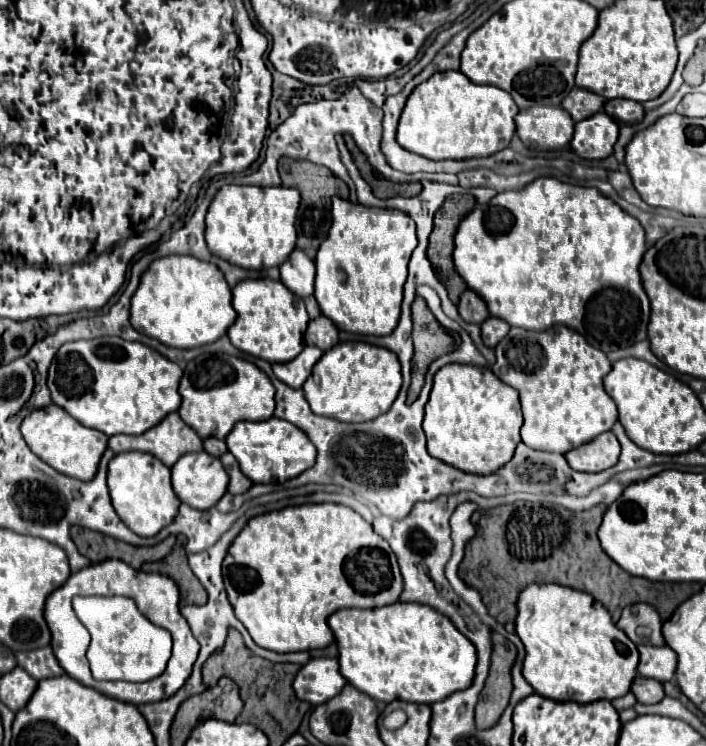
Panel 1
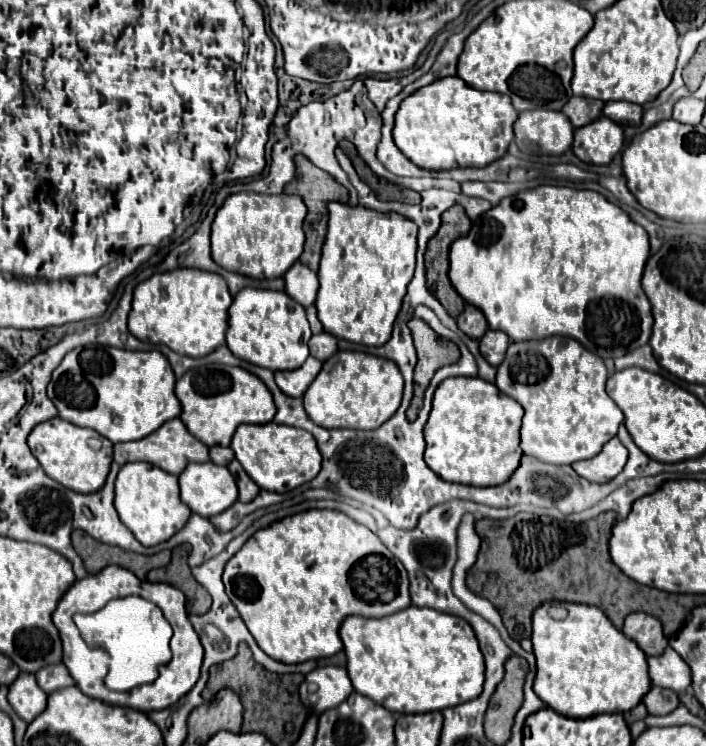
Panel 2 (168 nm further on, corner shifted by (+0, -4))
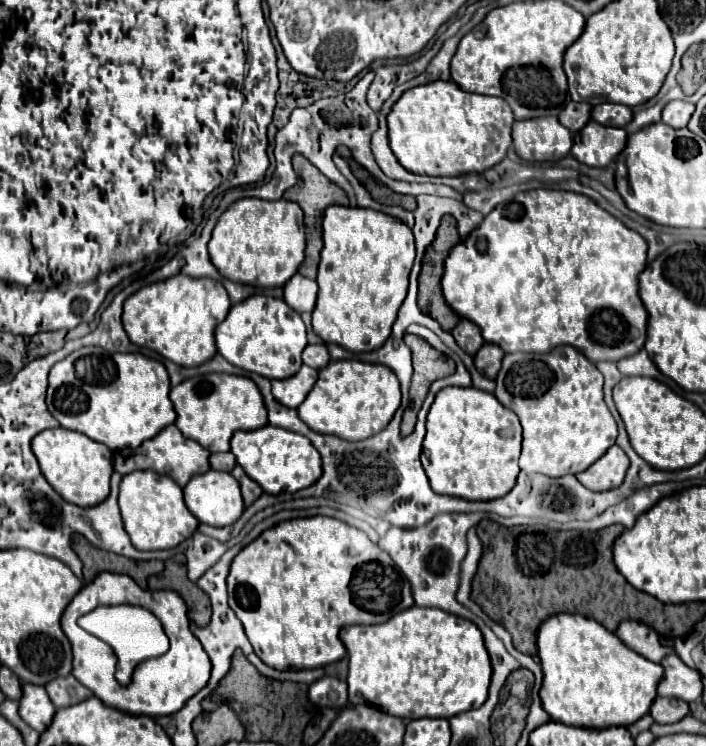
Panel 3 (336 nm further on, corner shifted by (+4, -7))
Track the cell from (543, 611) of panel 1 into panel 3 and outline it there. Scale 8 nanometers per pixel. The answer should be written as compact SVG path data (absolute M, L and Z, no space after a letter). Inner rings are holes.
M558 613L548 617L548 621L544 621L544 625L538 631L538 655L544 671L544 683L540 689L542 705L554 721L570 727L606 729L628 727L636 723L650 711L650 705L658 695L658 683L664 675L660 663L652 663L650 659L628 649L614 633L604 629L598 621L586 619L582 615Z

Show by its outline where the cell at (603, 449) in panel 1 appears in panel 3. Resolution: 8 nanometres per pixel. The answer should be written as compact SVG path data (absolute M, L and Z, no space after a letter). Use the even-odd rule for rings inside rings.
M612 445L604 457L600 457L596 463L592 463L584 473L578 473L576 477L592 491L604 491L602 487L620 487L620 483L626 477L630 461L626 453L618 447Z

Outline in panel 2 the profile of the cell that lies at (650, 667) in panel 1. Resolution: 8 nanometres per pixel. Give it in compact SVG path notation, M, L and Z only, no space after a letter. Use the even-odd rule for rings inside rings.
M670 646L660 656L648 656L648 672L652 686L682 692L690 686L688 664Z

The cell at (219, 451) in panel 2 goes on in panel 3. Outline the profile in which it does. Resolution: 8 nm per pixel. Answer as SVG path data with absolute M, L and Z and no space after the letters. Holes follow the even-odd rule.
M214 453L214 455L210 455L210 465L216 471L228 471L230 473L236 465L236 459L232 453Z

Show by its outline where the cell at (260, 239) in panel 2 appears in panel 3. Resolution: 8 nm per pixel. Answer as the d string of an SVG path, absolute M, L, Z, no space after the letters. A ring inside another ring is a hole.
M238 199L218 219L208 251L222 277L252 287L284 287L304 261L306 233L300 205L286 199Z

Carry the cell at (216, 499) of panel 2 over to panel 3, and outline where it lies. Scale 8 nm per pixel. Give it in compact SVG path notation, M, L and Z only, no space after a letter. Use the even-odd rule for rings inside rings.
M210 469L204 475L192 477L192 481L184 487L184 499L186 499L186 505L192 511L192 515L200 523L206 523L212 527L228 527L228 525L236 523L240 519L240 515L244 513L244 501L242 501L240 485L230 473L224 473L224 471Z

